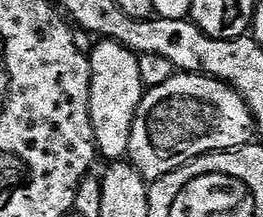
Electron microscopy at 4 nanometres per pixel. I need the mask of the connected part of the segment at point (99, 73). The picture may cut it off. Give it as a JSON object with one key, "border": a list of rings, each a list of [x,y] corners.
{"border":[[[100,39],[88,55],[90,65],[90,121],[96,138],[96,150],[101,160],[120,161],[128,154],[130,133],[138,105],[144,99],[142,73],[138,73],[136,52],[109,39]]]}

